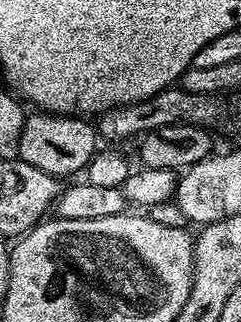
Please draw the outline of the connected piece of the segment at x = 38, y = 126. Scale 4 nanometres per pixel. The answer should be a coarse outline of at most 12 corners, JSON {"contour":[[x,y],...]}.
{"contour":[[28,115],[18,159],[50,176],[82,173],[96,125]]}

